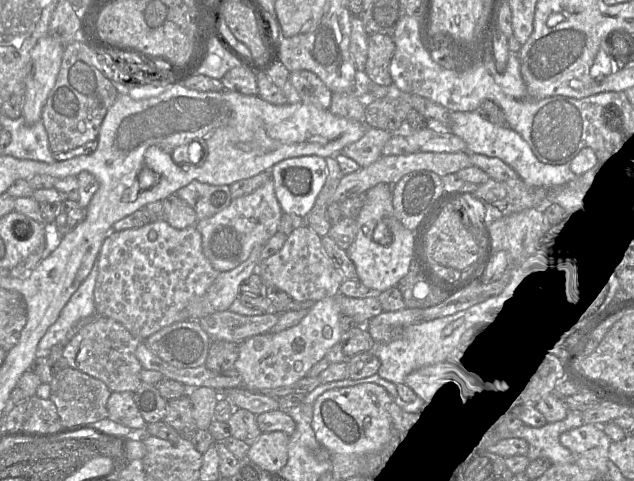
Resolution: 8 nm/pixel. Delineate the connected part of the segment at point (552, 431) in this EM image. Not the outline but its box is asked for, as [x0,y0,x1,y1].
[507,411,583,464]

